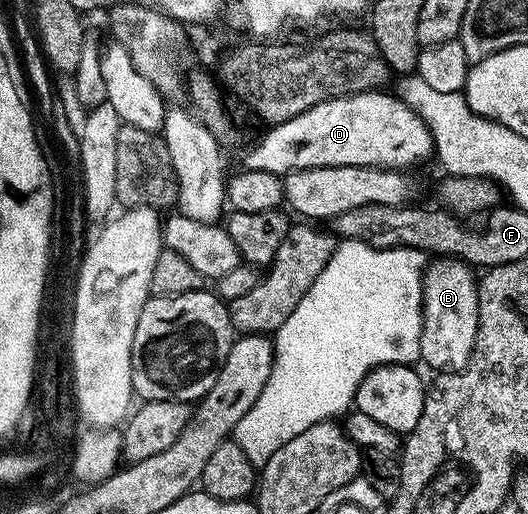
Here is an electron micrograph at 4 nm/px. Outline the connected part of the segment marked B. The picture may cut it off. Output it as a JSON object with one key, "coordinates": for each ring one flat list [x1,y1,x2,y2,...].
{"coordinates":[[434,258,426,265,425,272,422,273,422,354,421,363,426,363,428,367,435,368,435,373,458,372,464,365,470,361,470,355,474,349,474,339,478,329,478,280,476,272,471,265,459,258]]}

